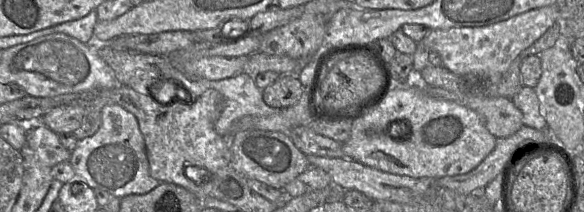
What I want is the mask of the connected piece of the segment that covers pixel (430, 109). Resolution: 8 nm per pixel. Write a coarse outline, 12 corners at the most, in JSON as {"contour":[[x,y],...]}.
{"contour":[[396,86],[352,121],[346,158],[438,179],[497,138],[472,109]]}

